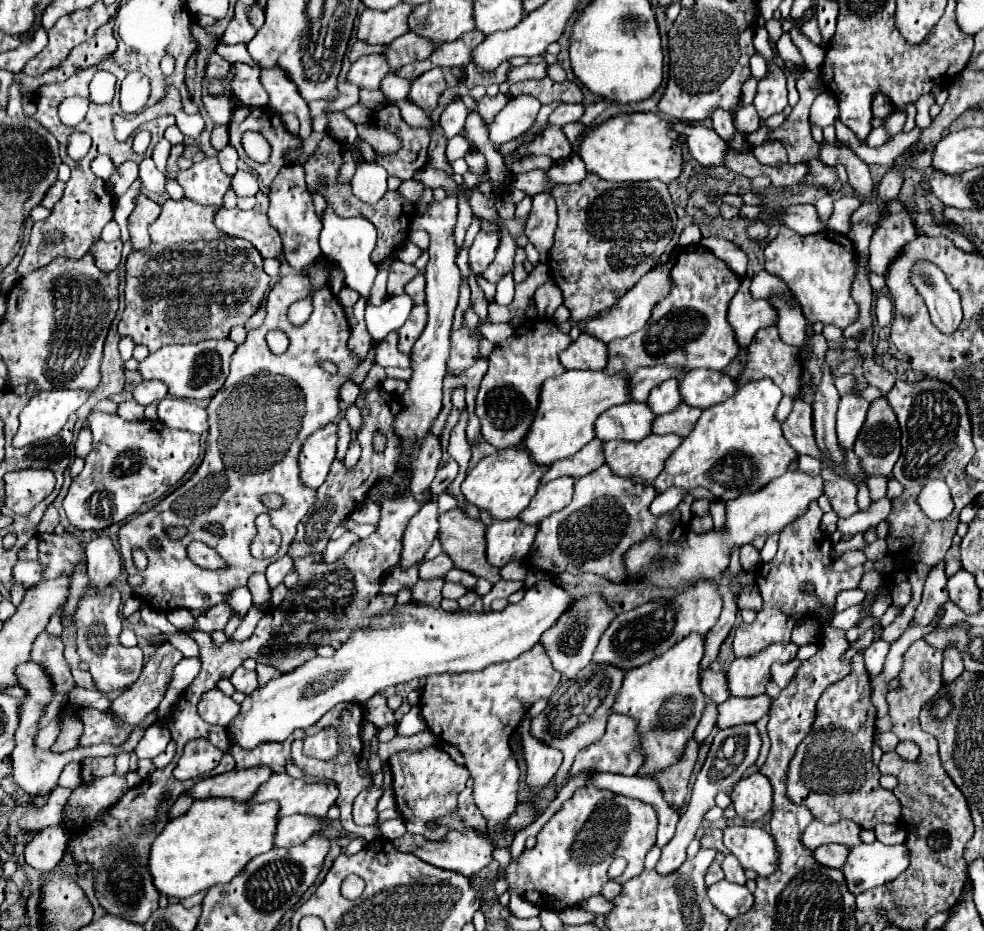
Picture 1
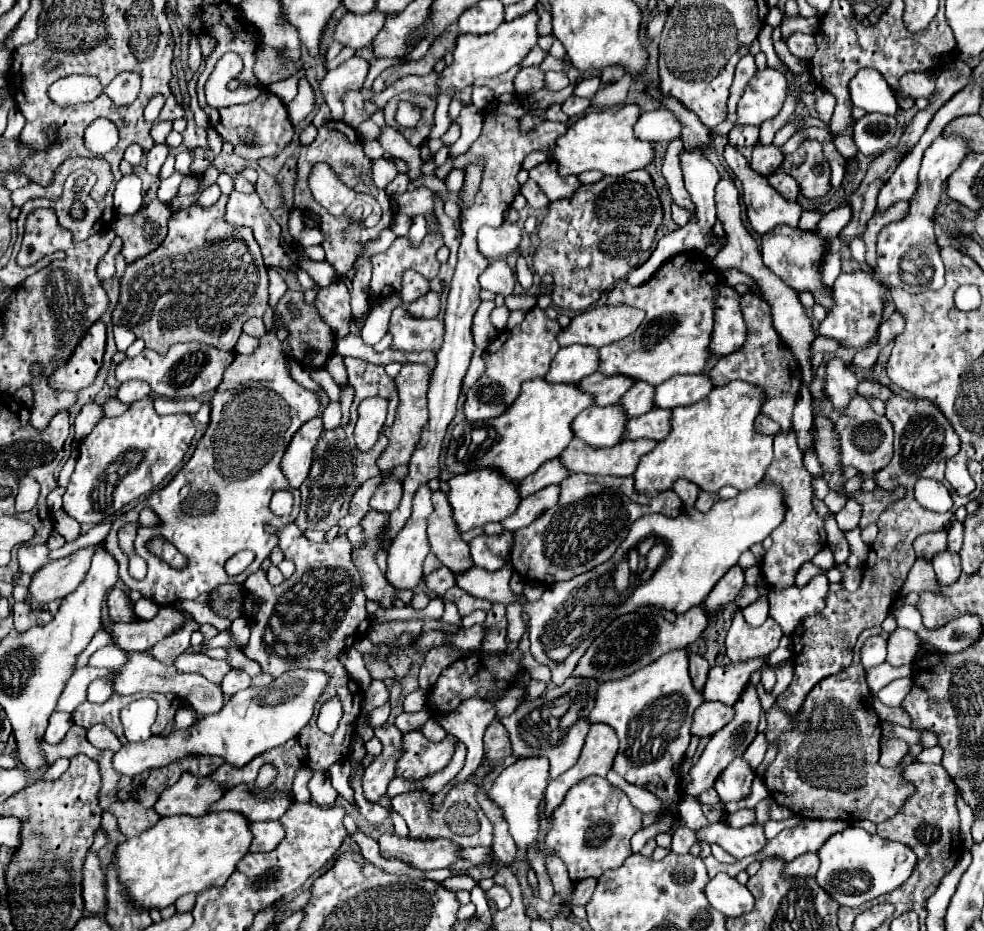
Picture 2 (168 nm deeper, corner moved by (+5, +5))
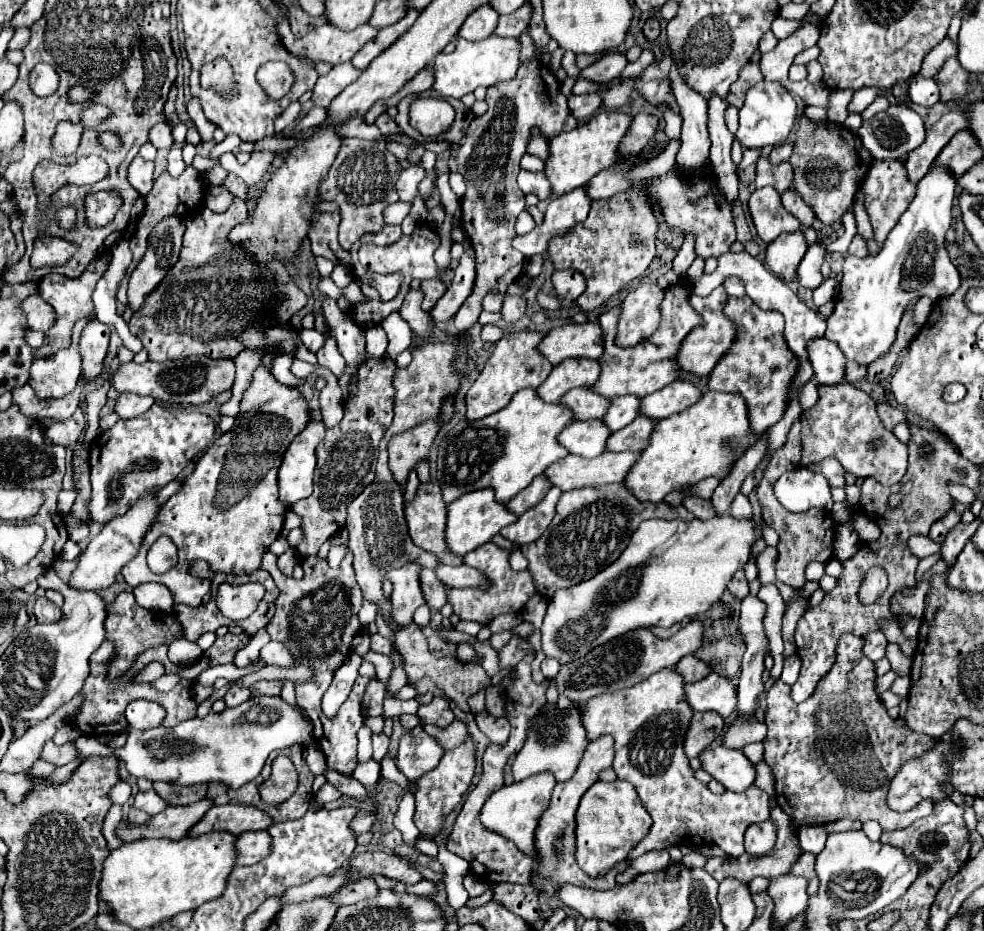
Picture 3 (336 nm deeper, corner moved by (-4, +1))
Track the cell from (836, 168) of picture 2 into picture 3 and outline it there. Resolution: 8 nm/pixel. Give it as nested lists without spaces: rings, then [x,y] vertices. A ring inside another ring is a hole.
[[[948,166],[930,168],[930,172],[918,182],[912,204],[890,230],[882,250],[876,256],[848,256],[848,244],[856,236],[856,222],[850,210],[842,216],[844,234],[826,246],[828,252],[844,254],[844,276],[834,312],[826,320],[826,338],[836,342],[848,360],[868,366],[890,350],[898,328],[894,326],[894,320],[902,318],[912,300],[918,300],[920,296],[938,300],[952,294],[960,286],[960,274],[950,262],[944,240],[952,222],[954,190],[956,178]]]

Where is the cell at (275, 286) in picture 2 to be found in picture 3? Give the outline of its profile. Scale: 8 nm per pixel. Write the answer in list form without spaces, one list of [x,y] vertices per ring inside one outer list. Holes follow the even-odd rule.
[[[301,329],[298,332],[300,333],[301,341],[310,351],[316,353],[324,345],[325,335],[317,332],[315,329]]]

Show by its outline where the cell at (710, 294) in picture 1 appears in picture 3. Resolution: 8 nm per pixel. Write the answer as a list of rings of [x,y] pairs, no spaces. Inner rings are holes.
[[[680,278],[676,284],[668,286],[664,290],[664,298],[660,302],[660,324],[654,330],[654,334],[650,338],[646,338],[644,342],[640,342],[638,346],[632,348],[616,348],[614,338],[618,332],[618,320],[620,320],[620,306],[612,306],[610,310],[600,314],[600,326],[604,328],[604,354],[598,360],[602,366],[602,374],[598,378],[598,382],[592,386],[594,392],[600,392],[602,396],[608,398],[616,398],[616,396],[624,396],[624,394],[634,394],[634,396],[648,396],[664,386],[668,386],[670,382],[678,380],[678,376],[682,374],[682,368],[676,360],[682,340],[688,336],[688,332],[692,332],[694,328],[698,328],[702,324],[702,316],[690,306],[690,294],[692,288],[690,284]]]

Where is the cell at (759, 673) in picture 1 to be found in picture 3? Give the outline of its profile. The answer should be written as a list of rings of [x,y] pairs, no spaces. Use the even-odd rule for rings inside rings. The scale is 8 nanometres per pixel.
[[[712,672],[696,684],[686,684],[688,702],[696,712],[714,710],[720,716],[730,716],[736,708],[736,686],[732,680]]]

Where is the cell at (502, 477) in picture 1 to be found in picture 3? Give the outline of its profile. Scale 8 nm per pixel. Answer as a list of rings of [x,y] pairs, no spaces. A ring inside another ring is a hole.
[[[482,488],[482,490],[468,492],[468,494],[456,498],[452,504],[448,504],[448,524],[446,524],[448,548],[454,554],[464,556],[466,552],[490,542],[494,534],[498,534],[504,526],[508,526],[508,524],[512,524],[516,520],[518,518],[506,508],[506,504],[498,502],[494,498],[494,490],[492,488]]]

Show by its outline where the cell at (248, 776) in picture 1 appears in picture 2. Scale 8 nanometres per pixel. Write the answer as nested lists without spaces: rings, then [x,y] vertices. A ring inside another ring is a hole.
[[[183,774],[177,784],[167,788],[155,802],[155,812],[161,818],[167,816],[203,816],[207,808],[217,802],[225,794],[225,788],[215,784],[209,776],[199,778],[191,774]]]

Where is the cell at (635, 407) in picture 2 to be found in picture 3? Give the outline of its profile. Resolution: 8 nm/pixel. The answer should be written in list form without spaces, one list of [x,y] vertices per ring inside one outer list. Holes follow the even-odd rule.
[[[618,396],[612,400],[610,410],[604,416],[604,424],[612,428],[612,432],[628,426],[640,414],[640,398],[638,396]]]

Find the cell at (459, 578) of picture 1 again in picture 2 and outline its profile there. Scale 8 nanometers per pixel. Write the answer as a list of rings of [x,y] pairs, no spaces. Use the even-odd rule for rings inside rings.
[[[441,566],[439,570],[423,576],[423,582],[435,596],[443,596],[449,588],[455,586],[455,574],[449,568]]]

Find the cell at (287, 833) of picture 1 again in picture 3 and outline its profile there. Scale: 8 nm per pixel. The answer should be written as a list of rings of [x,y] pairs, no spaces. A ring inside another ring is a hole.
[[[268,830],[244,832],[236,840],[236,848],[240,852],[236,864],[240,864],[240,866],[256,864],[272,852],[272,836],[268,834]]]

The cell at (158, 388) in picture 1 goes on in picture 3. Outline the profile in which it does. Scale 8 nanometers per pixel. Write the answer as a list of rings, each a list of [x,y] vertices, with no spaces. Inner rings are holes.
[[[124,392],[116,400],[116,412],[120,418],[126,420],[126,418],[134,418],[134,416],[144,414],[152,404],[154,404],[152,396],[140,396],[140,394]]]

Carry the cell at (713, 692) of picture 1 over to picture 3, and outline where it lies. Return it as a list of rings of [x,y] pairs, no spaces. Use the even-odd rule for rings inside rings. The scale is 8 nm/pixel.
[[[694,654],[684,656],[684,660],[680,660],[680,664],[676,664],[676,670],[684,676],[684,682],[704,680],[712,672],[712,668],[706,662],[702,662],[700,658],[696,658]]]

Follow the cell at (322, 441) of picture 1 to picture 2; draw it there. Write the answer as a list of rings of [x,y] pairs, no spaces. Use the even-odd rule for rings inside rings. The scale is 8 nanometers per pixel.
[[[315,416],[295,432],[291,444],[287,446],[287,452],[283,454],[281,460],[281,468],[291,488],[299,488],[307,478],[313,460],[313,448],[321,432],[323,432],[323,420]]]

